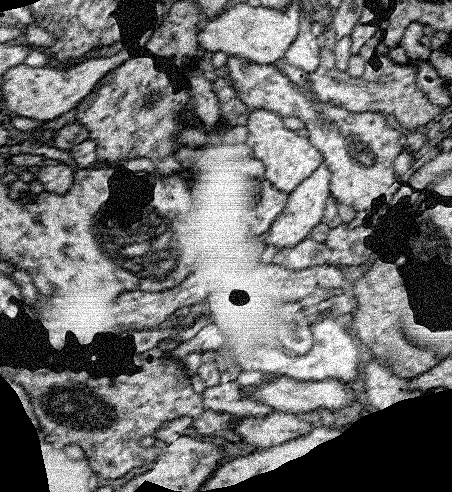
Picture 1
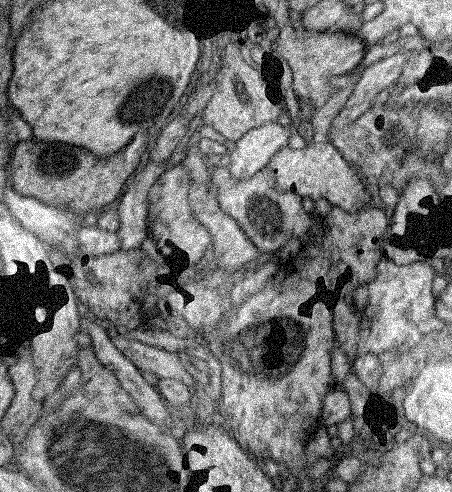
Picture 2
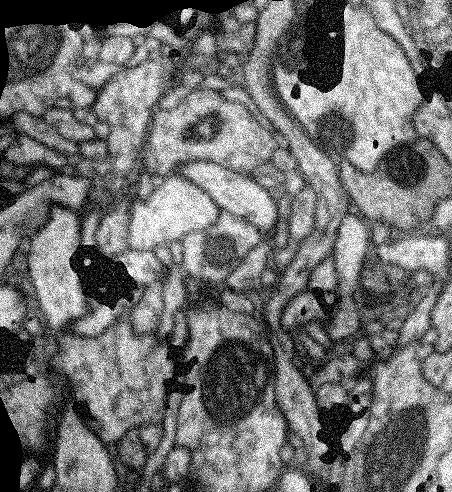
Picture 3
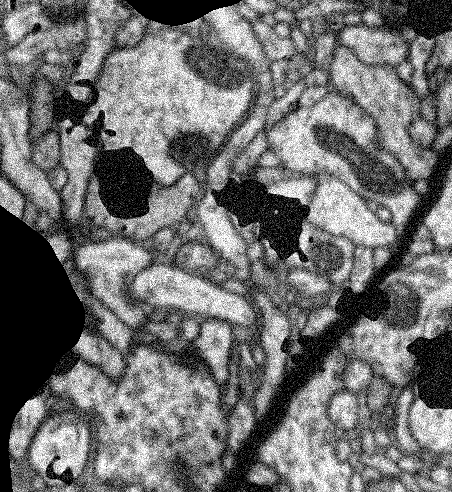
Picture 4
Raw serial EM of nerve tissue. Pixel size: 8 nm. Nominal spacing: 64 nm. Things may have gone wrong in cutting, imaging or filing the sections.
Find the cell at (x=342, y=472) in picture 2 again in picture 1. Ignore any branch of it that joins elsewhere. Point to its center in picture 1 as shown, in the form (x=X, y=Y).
(x=136, y=232)

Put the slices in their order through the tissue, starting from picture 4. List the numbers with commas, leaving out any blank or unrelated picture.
4, 1, 3, 2

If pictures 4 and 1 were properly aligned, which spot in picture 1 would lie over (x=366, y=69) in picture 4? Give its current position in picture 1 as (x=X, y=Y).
(x=411, y=94)

